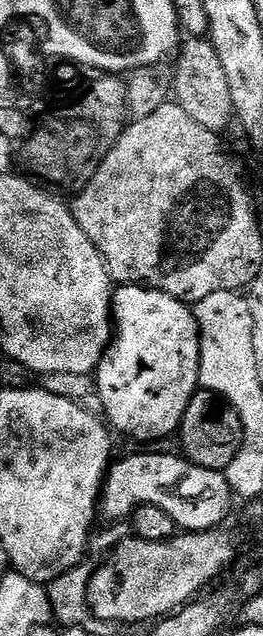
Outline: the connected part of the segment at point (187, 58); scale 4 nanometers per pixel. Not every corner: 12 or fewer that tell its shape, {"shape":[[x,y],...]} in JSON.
{"shape":[[188,37],[171,72],[174,102],[220,133],[233,122],[211,39]]}

